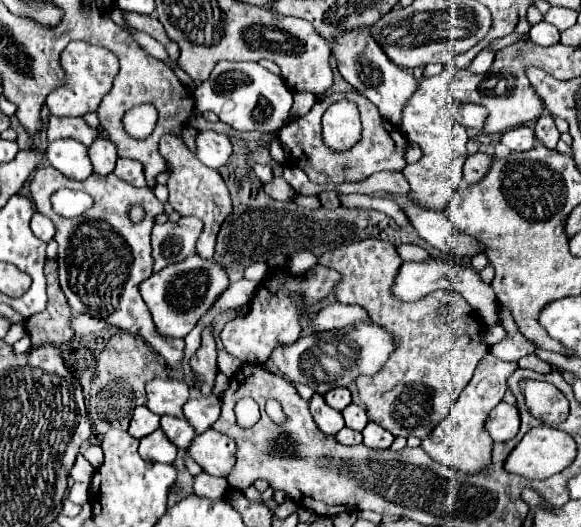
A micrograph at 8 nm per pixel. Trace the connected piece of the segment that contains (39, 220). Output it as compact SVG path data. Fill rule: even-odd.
M35 212L33 218L31 218L31 230L33 230L33 234L35 234L37 238L41 238L43 242L53 240L53 234L55 234L53 222L51 222L47 216L39 214L39 212Z

